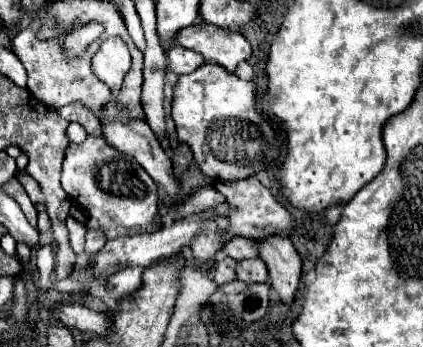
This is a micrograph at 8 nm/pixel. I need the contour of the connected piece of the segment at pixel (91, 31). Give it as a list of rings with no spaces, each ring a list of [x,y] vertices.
[[[84,24],[82,28],[80,26],[72,26],[70,32],[64,34],[62,38],[62,50],[66,54],[66,58],[74,58],[74,56],[80,56],[94,40],[98,40],[102,36],[104,28],[102,24]]]

